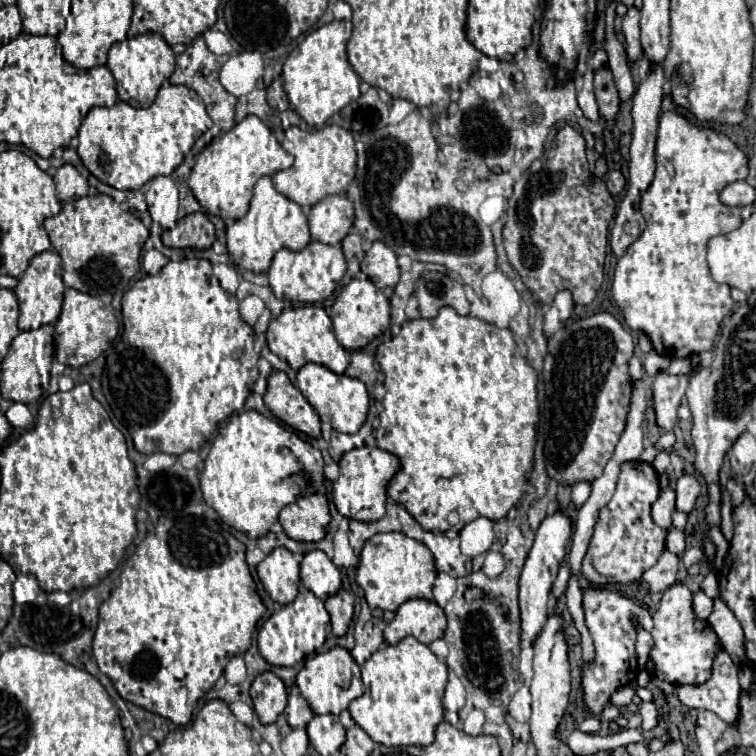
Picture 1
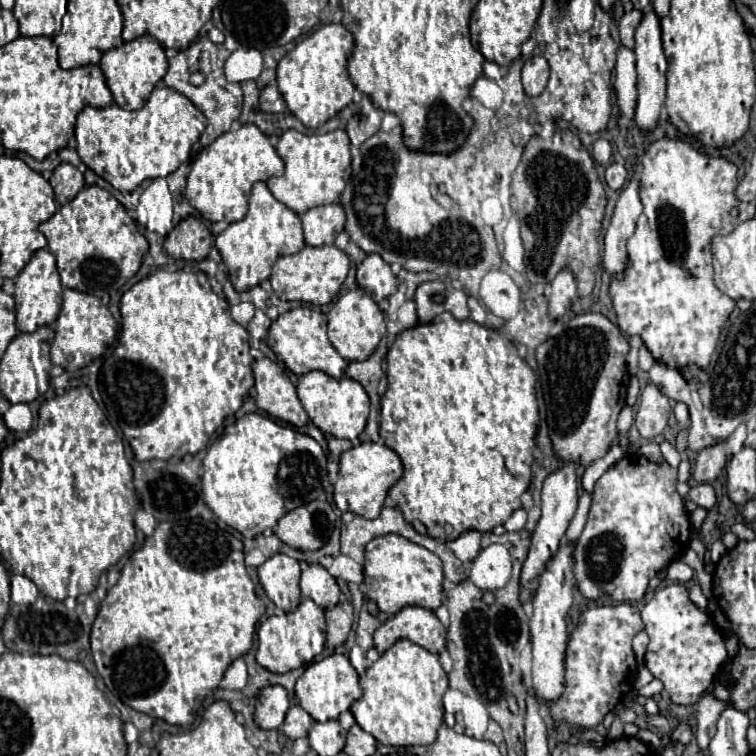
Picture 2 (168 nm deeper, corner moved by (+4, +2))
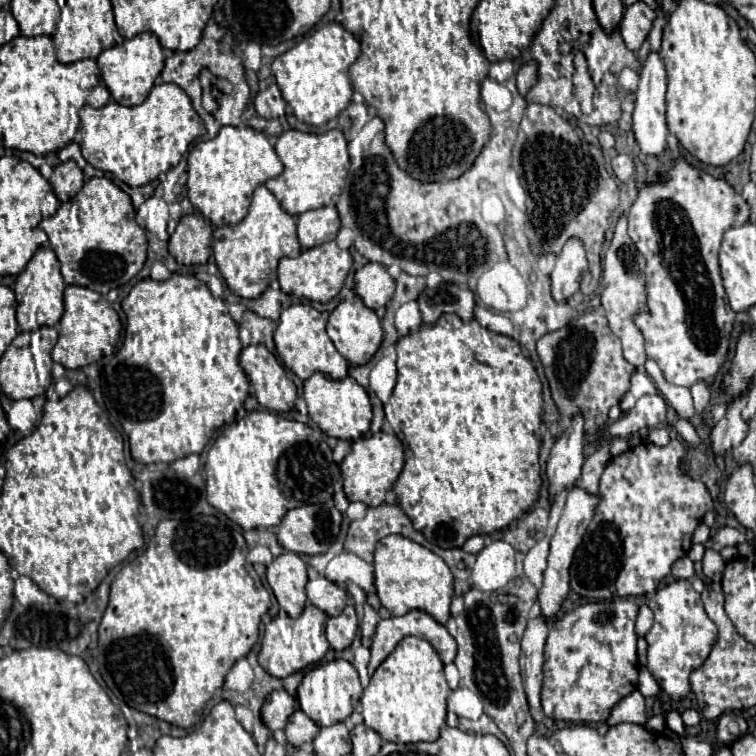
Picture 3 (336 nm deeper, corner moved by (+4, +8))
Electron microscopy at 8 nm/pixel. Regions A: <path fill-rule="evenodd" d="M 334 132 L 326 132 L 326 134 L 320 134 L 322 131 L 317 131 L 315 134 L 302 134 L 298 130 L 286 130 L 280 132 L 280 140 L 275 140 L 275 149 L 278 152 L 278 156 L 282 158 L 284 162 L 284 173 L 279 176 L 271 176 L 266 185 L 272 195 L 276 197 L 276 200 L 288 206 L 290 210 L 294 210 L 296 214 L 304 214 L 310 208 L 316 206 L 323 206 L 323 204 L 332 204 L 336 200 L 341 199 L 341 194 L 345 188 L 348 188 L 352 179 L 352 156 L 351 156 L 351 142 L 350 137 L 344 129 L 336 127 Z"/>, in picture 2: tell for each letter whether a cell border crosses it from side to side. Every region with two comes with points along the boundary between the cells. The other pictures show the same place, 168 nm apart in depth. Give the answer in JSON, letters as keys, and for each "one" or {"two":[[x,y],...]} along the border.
{"A":"one"}

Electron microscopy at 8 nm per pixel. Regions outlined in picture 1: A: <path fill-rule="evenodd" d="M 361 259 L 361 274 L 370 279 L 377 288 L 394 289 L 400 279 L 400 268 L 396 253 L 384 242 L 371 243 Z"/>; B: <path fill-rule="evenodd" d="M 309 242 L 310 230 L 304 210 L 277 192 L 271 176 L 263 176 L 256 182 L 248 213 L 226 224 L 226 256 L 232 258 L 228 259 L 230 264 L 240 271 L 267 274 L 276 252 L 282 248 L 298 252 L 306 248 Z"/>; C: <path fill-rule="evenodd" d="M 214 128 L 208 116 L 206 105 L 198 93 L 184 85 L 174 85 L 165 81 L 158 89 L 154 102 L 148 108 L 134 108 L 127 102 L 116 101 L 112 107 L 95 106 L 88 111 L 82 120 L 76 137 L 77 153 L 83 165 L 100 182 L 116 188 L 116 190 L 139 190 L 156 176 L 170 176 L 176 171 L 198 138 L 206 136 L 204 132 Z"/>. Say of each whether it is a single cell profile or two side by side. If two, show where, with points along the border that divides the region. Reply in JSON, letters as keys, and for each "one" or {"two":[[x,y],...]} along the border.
{"A":"one","B":"one","C":"one"}

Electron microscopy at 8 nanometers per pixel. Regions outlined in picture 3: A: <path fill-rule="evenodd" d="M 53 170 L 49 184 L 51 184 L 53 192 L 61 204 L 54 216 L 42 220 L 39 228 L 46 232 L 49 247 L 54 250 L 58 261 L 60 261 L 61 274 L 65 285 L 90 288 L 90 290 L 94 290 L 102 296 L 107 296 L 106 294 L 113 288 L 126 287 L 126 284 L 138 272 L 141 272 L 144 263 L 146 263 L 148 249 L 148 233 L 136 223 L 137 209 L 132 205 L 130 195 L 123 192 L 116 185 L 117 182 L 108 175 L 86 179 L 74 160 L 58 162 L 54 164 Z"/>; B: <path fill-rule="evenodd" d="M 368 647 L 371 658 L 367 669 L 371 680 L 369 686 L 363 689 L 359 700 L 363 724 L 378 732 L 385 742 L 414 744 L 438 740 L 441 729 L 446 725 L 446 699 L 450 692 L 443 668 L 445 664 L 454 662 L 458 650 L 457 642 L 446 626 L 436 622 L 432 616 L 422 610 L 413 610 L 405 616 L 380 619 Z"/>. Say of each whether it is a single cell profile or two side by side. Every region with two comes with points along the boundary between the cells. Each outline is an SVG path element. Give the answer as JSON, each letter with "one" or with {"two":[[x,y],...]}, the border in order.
{"A":{"two":[[86,179],[81,188],[70,199],[61,203]]},"B":{"two":[[444,664],[423,637],[408,635],[377,666],[373,675]]}}

